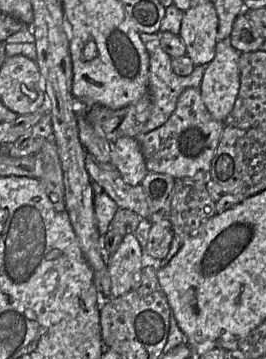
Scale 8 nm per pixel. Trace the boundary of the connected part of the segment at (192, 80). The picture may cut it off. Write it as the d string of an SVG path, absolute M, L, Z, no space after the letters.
M140 33L149 58L149 85L148 92L151 96L152 109L150 116L141 130L139 136L149 133L162 126L172 115L180 94L187 88L199 88L207 65L195 65L192 73L181 77L176 75L171 66L171 57L164 52L160 45L158 34Z

